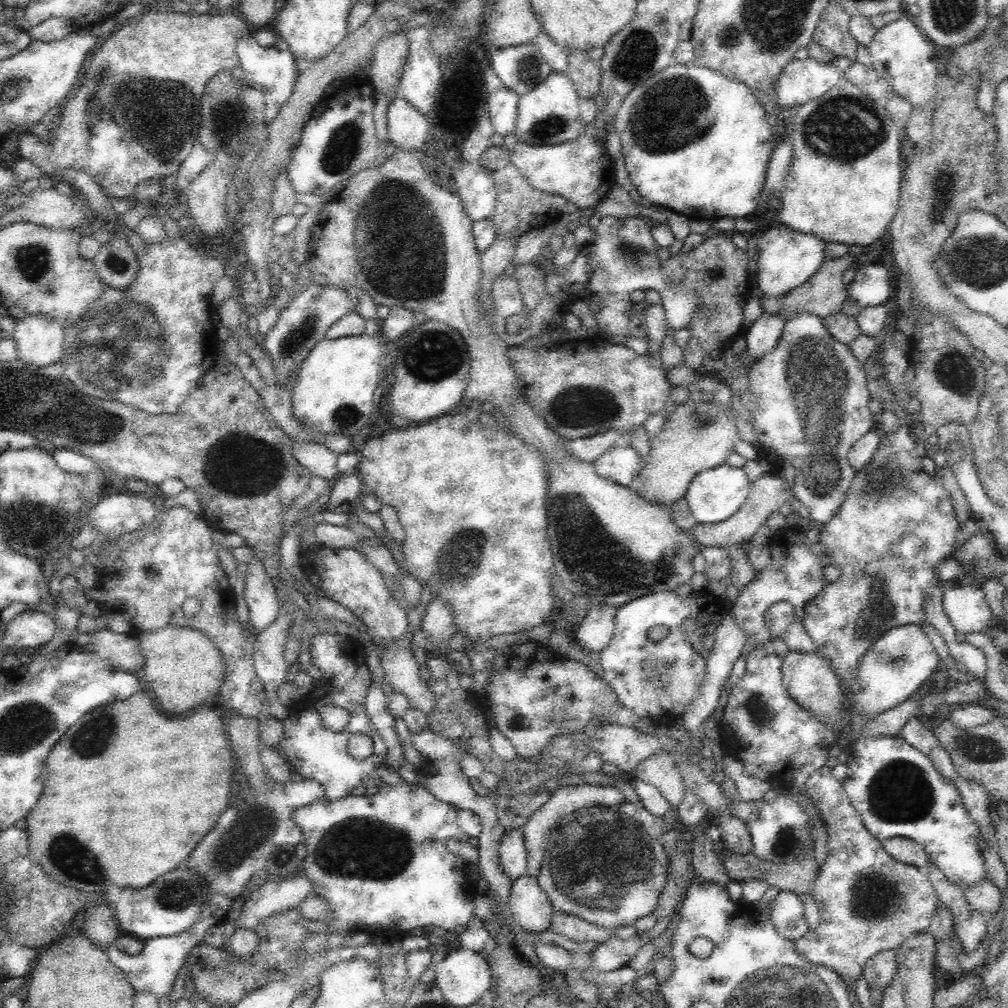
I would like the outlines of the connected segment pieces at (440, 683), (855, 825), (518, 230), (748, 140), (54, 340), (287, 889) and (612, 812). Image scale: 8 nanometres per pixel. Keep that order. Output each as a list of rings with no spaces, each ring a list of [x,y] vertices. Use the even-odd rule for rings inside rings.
[[[450,660],[449,670],[446,674],[441,674],[439,677],[432,677],[426,681],[428,687],[433,691],[436,700],[432,714],[427,716],[428,729],[444,735],[448,741],[456,744],[461,752],[470,754],[484,762],[483,766],[486,771],[494,772],[500,779],[512,778],[517,770],[516,767],[503,762],[494,754],[491,748],[491,738],[487,730],[486,718],[484,718],[482,712],[474,710],[474,706],[469,705],[466,693],[459,686],[459,679],[460,669],[456,663]]]
[[[824,766],[810,775],[805,794],[818,807],[819,816],[827,831],[827,856],[820,865],[818,878],[811,890],[820,914],[819,926],[814,932],[808,930],[795,940],[795,945],[808,963],[830,968],[855,986],[869,958],[877,952],[899,947],[912,935],[928,931],[929,922],[940,902],[927,874],[915,866],[896,862],[883,849],[881,841],[866,830],[862,817],[844,792],[843,782],[834,777],[830,766]]]
[[[492,145],[477,161],[492,175],[498,187],[494,212],[489,217],[498,236],[510,236],[516,242],[532,228],[552,225],[563,215],[562,210],[567,201],[562,196],[536,190],[512,163],[508,149]]]
[[[672,64],[662,73],[654,75],[652,79],[647,80],[644,84],[636,85],[634,90],[631,90],[626,95],[626,98],[623,98],[613,122],[610,122],[610,126],[612,126],[611,131],[616,132],[621,138],[621,154],[625,158],[625,168],[627,168],[631,183],[638,191],[642,202],[666,206],[666,208],[670,208],[674,212],[684,214],[684,216],[691,220],[705,219],[709,222],[725,217],[731,217],[732,219],[745,218],[752,214],[762,198],[761,193],[767,173],[767,166],[776,144],[776,140],[772,138],[770,126],[766,122],[766,114],[768,112],[762,106],[760,97],[752,92],[752,89],[746,86],[746,84],[726,77],[726,75],[722,75],[722,73],[714,69],[696,64],[689,67]]]
[[[33,314],[15,319],[14,328],[10,332],[22,361],[46,366],[64,359],[64,329],[52,317]]]
[[[305,872],[292,880],[267,879],[245,900],[238,918],[232,921],[235,928],[255,930],[260,922],[273,914],[280,914],[299,906],[306,895],[313,892],[313,884]]]
[[[624,801],[616,806],[602,806],[594,805],[586,807],[572,815],[565,817],[557,826],[551,831],[549,841],[546,845],[546,850],[543,856],[543,863],[540,872],[537,874],[537,881],[540,887],[544,889],[545,894],[549,898],[550,904],[556,913],[568,913],[591,922],[596,926],[603,926],[604,928],[617,928],[621,926],[631,925],[638,918],[648,916],[652,913],[657,905],[658,896],[666,882],[667,868],[668,868],[668,852],[662,848],[660,838],[667,830],[666,820],[663,818],[653,816],[648,813],[640,801],[629,802]]]

